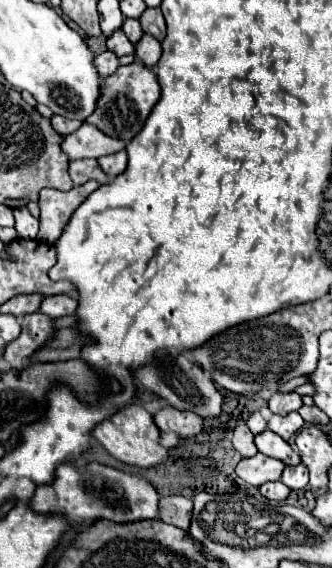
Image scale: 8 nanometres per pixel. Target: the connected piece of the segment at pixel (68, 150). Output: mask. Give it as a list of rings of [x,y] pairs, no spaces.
[[[83,124],[77,132],[67,134],[61,142],[61,150],[67,154],[69,160],[79,158],[99,158],[107,154],[115,154],[125,148],[123,140],[115,140],[111,136],[103,136],[95,126]]]

